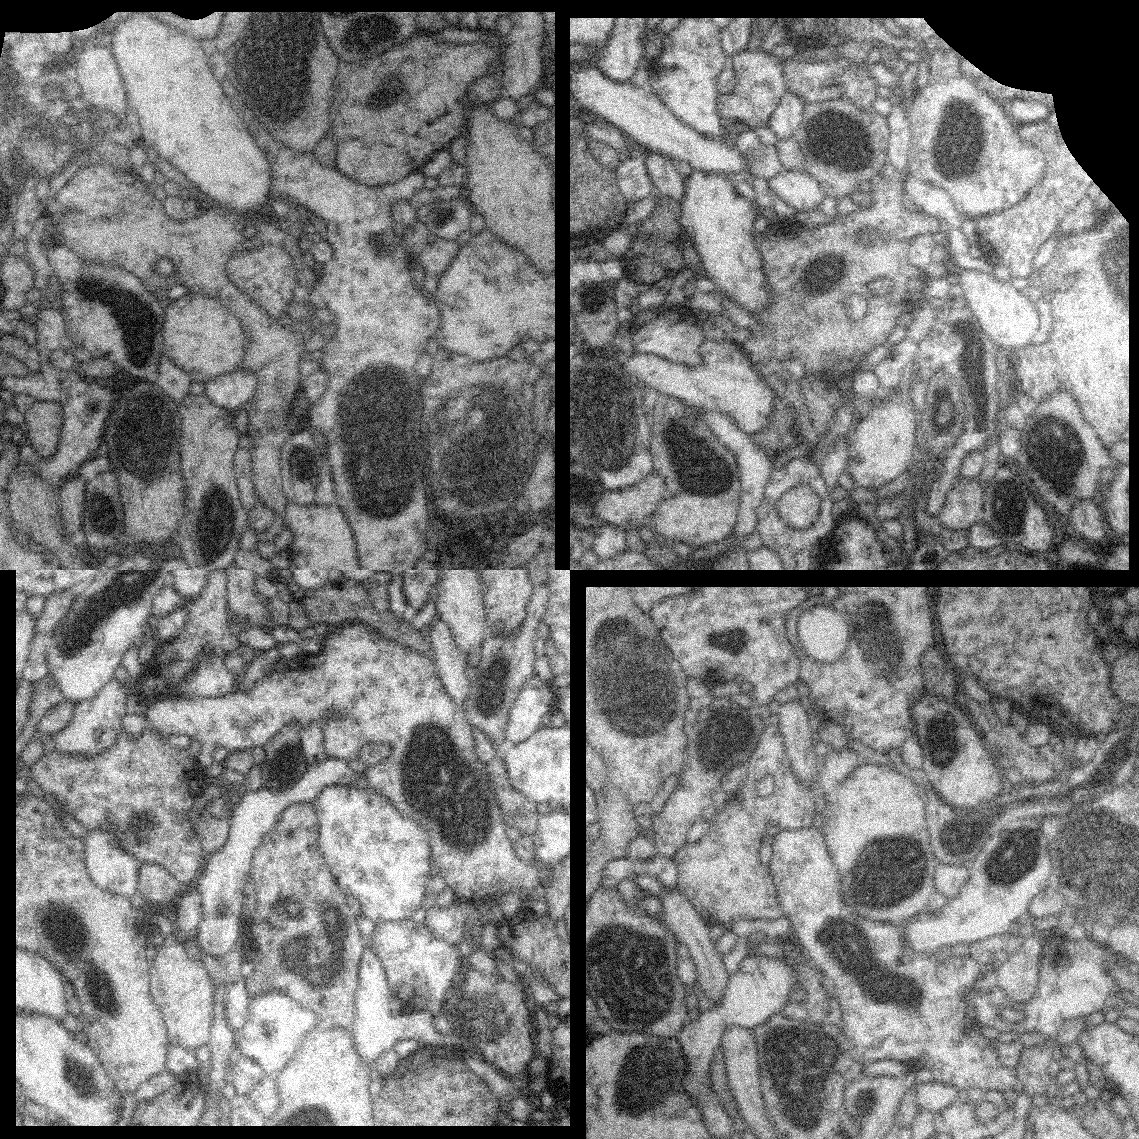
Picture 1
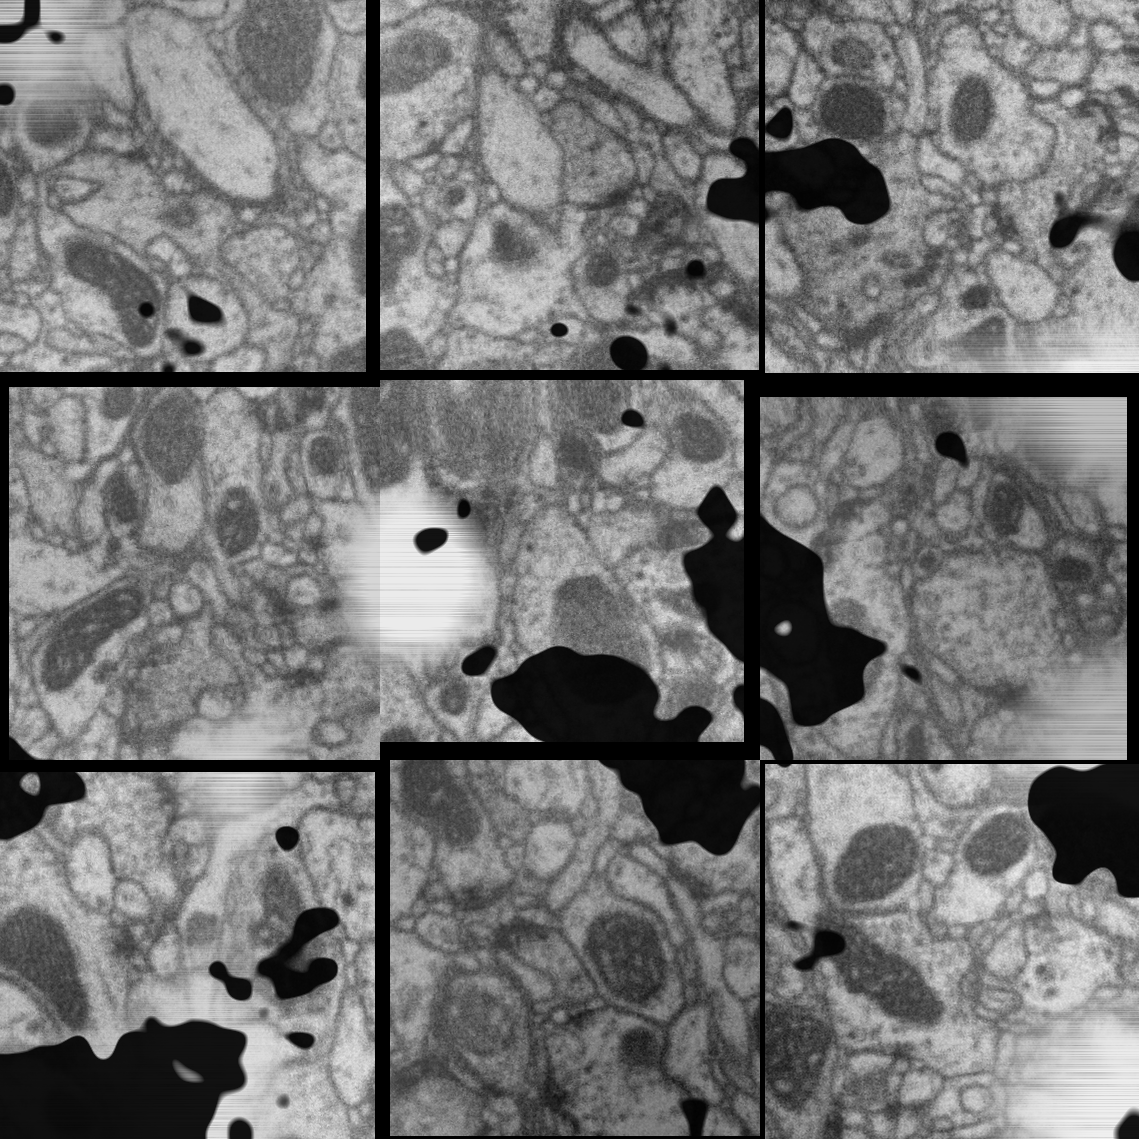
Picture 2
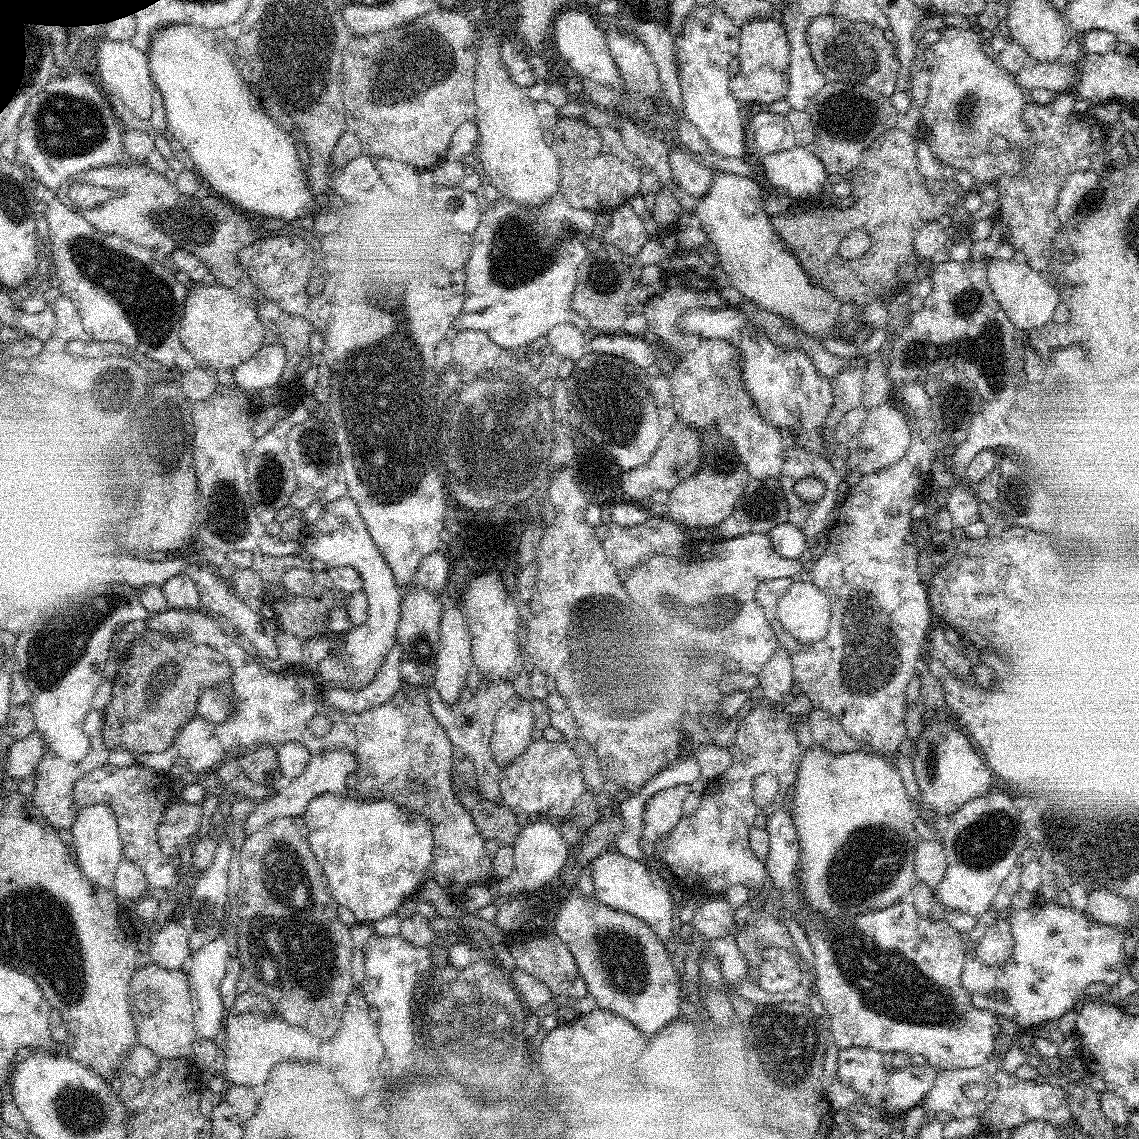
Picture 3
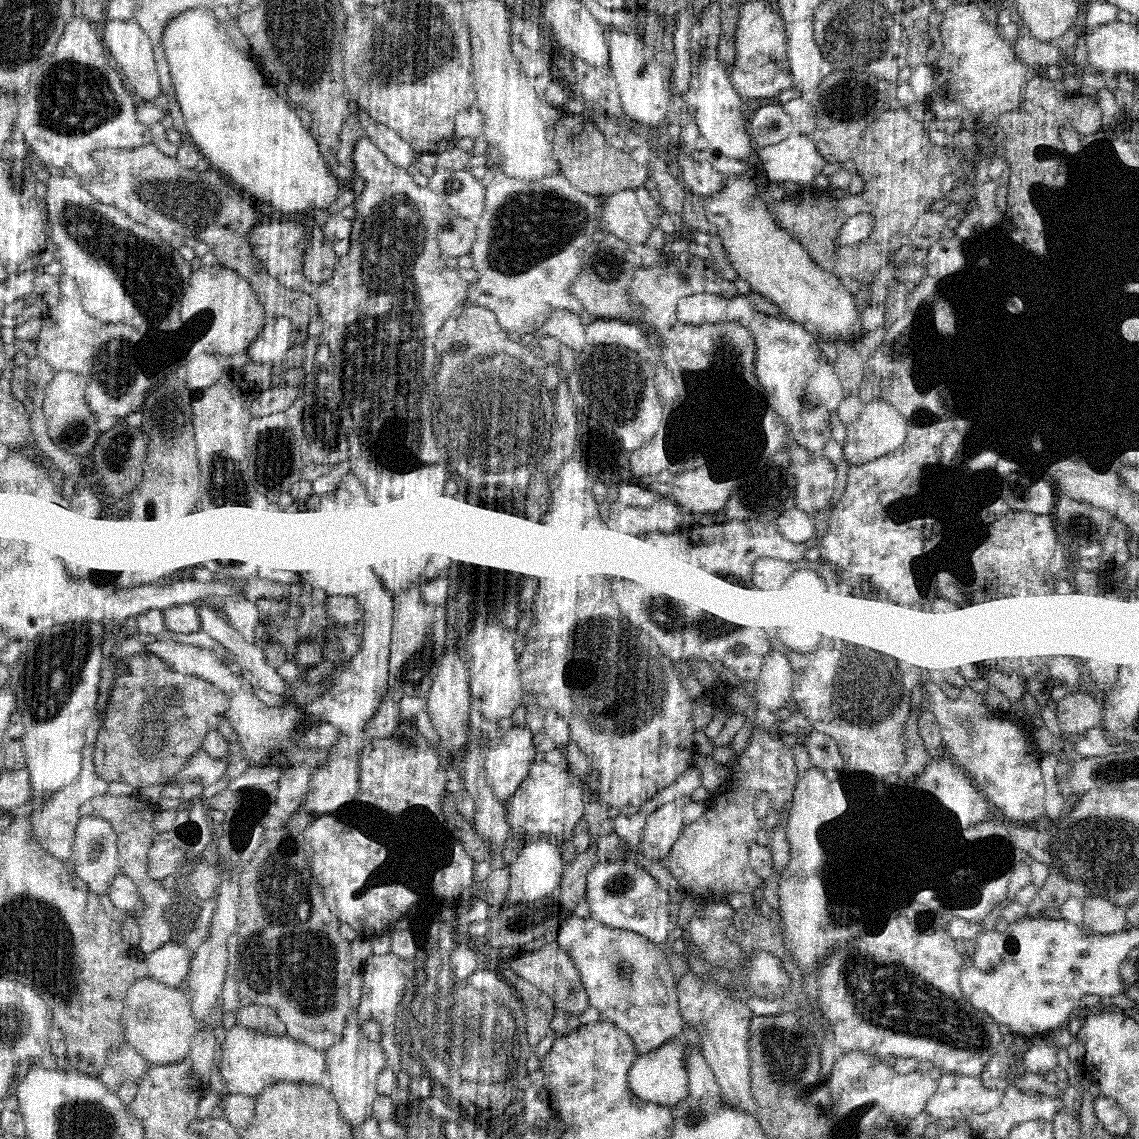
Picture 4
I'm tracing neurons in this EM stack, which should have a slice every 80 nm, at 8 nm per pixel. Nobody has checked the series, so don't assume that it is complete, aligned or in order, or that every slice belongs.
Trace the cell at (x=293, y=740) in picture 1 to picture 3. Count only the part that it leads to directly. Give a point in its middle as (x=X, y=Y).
(x=263, y=767)

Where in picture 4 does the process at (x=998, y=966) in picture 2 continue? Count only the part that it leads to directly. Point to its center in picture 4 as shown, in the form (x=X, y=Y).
(x=989, y=954)

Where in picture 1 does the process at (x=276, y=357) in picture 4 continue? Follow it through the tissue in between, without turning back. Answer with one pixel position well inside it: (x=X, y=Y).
(x=232, y=391)

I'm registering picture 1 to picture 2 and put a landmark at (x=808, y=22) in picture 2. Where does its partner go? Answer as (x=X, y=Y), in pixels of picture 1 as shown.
(x=792, y=47)

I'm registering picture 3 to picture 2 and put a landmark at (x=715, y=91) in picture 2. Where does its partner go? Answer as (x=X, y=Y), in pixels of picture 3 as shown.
(x=716, y=101)

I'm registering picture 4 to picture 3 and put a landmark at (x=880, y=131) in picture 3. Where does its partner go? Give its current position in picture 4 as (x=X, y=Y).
(x=882, y=116)

